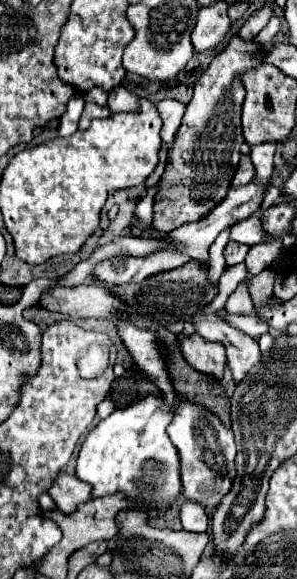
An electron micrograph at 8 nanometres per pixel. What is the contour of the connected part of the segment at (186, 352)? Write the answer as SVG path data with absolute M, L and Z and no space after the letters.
M177 333L177 341L181 347L181 353L185 357L185 361L207 375L215 375L217 379L223 377L223 369L225 369L225 349L221 343L213 343L213 341L205 341L201 335L185 335L185 333Z

